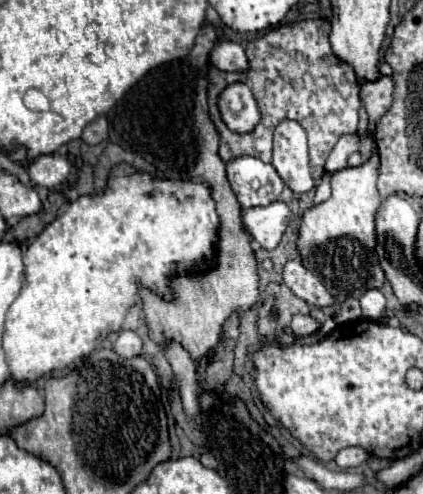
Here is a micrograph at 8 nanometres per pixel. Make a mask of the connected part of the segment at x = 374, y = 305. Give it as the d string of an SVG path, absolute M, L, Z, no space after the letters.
M366 290L366 294L362 294L362 298L360 298L360 306L362 306L362 316L364 318L380 320L384 316L386 300L384 300L380 290Z

